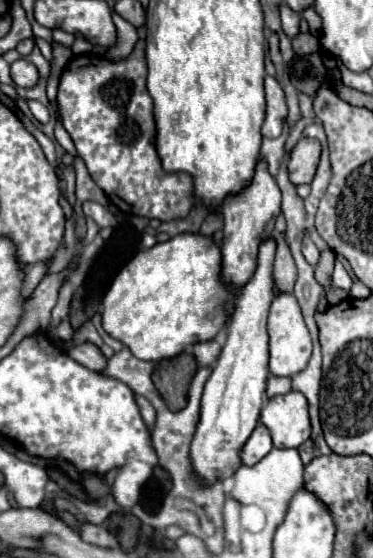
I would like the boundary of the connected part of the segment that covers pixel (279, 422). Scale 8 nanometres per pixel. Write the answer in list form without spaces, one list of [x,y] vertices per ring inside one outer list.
[[[298,391],[272,397],[262,413],[260,421],[272,435],[274,447],[300,447],[310,437],[308,401]]]

